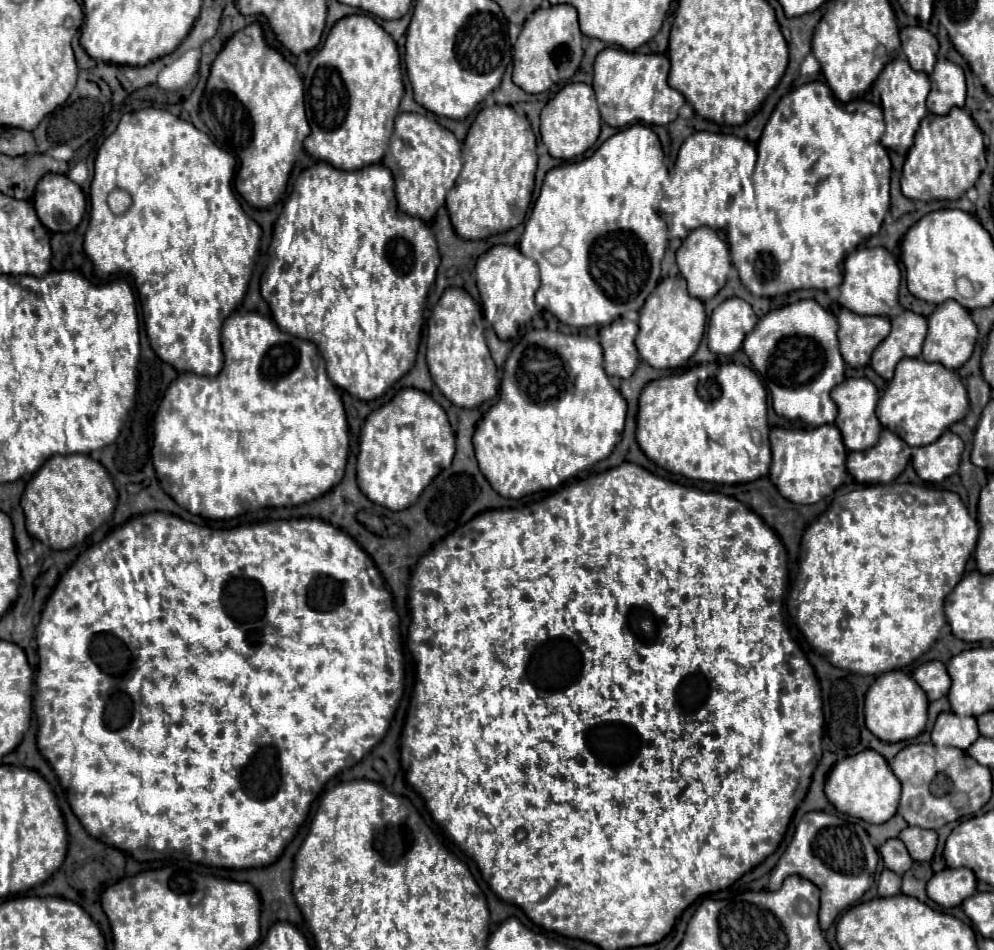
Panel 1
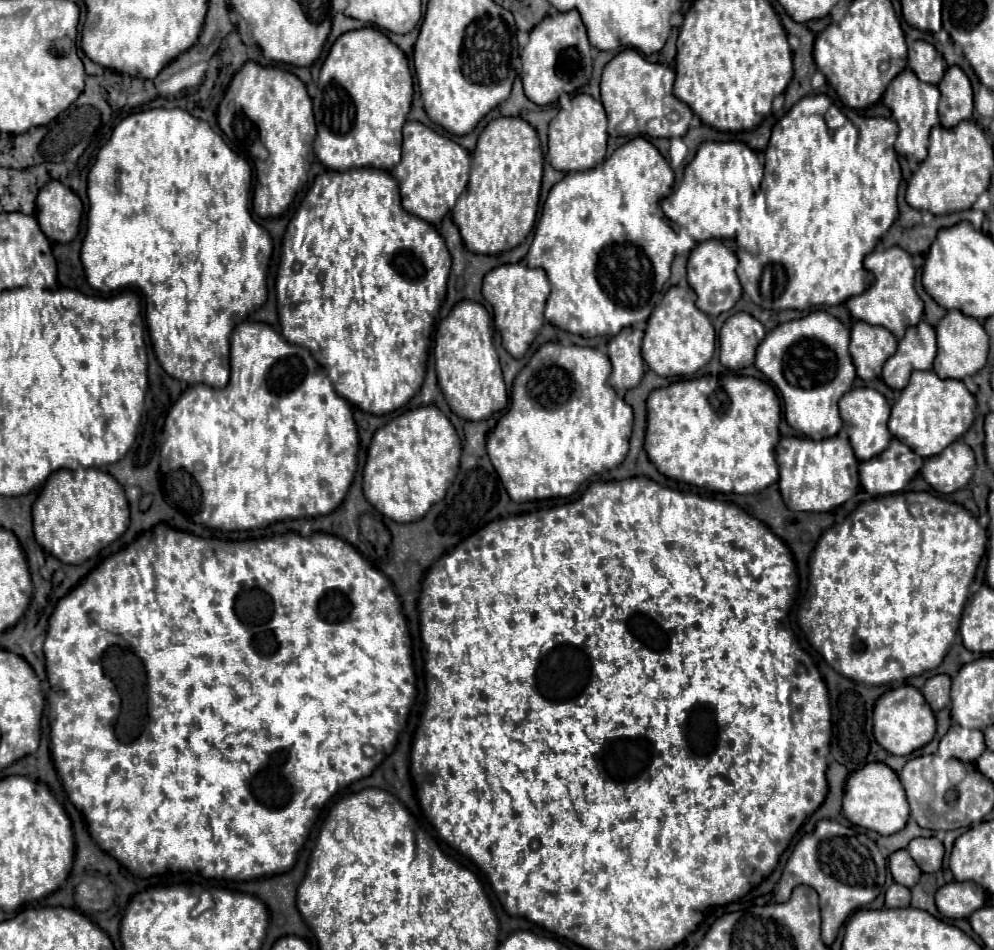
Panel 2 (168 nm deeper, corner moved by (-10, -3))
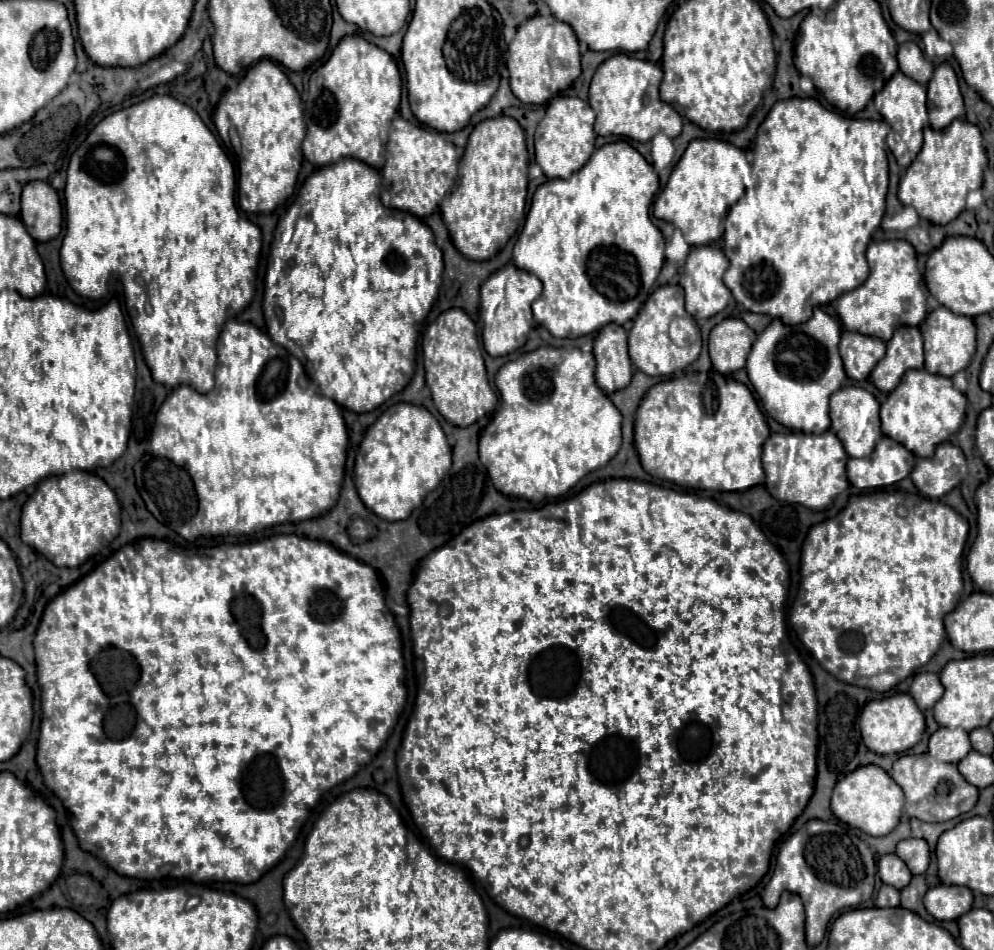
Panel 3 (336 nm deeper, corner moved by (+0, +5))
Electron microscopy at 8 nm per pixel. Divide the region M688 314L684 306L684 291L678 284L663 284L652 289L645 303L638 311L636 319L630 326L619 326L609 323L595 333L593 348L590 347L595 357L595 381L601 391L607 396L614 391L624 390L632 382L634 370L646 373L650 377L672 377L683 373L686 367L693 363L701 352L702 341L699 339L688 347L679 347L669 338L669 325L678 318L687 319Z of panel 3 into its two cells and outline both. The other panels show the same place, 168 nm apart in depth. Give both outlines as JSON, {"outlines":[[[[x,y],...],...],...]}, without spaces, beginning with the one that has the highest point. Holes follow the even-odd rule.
{"outlines":[[[[663,284],[652,289],[645,303],[638,311],[636,319],[631,321],[628,329],[628,354],[634,368],[650,377],[672,377],[683,373],[686,367],[693,363],[701,352],[702,341],[699,339],[688,347],[679,347],[669,338],[669,325],[678,318],[687,319],[684,306],[684,291],[678,284]]],[[[609,323],[595,333],[593,348],[595,357],[595,381],[607,396],[614,391],[624,390],[632,382],[634,364],[628,354],[628,329]]]]}

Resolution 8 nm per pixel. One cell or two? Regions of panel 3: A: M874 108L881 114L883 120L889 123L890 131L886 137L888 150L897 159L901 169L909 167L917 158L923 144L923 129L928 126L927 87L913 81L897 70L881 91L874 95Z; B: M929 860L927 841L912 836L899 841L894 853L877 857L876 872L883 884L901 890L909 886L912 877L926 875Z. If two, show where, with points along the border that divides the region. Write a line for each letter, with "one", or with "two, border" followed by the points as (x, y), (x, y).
A: one
B: two, border (894, 854), (904, 862), (914, 875)

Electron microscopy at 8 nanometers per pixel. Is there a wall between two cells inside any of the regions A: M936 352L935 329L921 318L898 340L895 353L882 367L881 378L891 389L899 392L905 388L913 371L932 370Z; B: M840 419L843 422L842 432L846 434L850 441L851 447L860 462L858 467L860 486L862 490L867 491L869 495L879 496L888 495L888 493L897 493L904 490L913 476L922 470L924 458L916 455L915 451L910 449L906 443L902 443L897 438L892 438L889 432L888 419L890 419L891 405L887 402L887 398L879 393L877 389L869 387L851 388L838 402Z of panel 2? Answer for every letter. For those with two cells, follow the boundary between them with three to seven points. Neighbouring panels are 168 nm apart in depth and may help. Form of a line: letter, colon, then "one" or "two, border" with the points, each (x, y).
A: one
B: two, border (891, 437), (887, 446), (882, 451), (860, 462)

